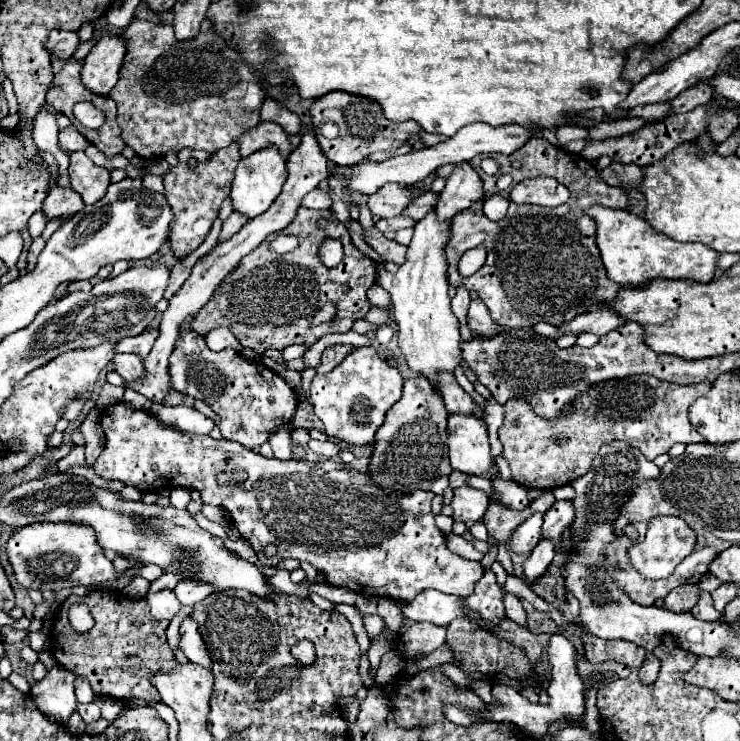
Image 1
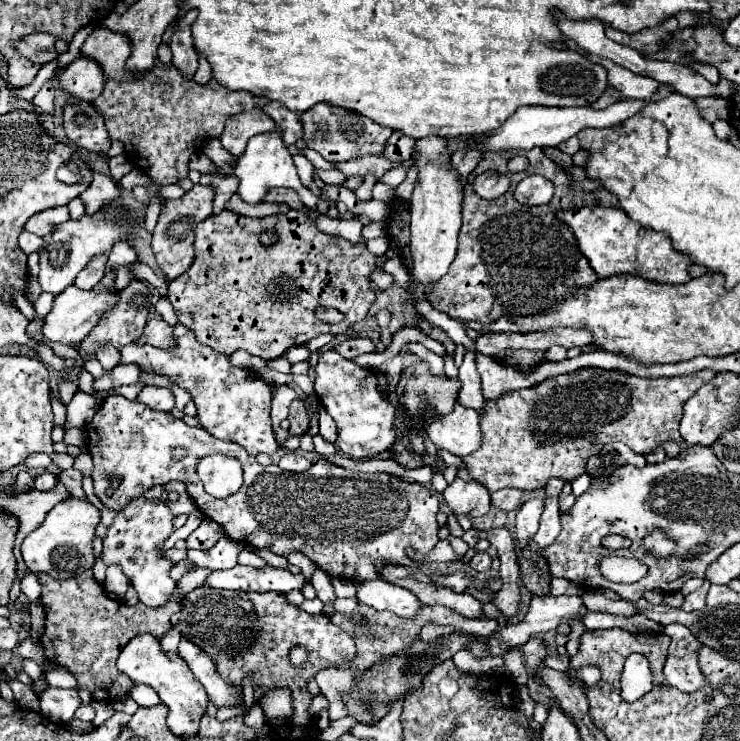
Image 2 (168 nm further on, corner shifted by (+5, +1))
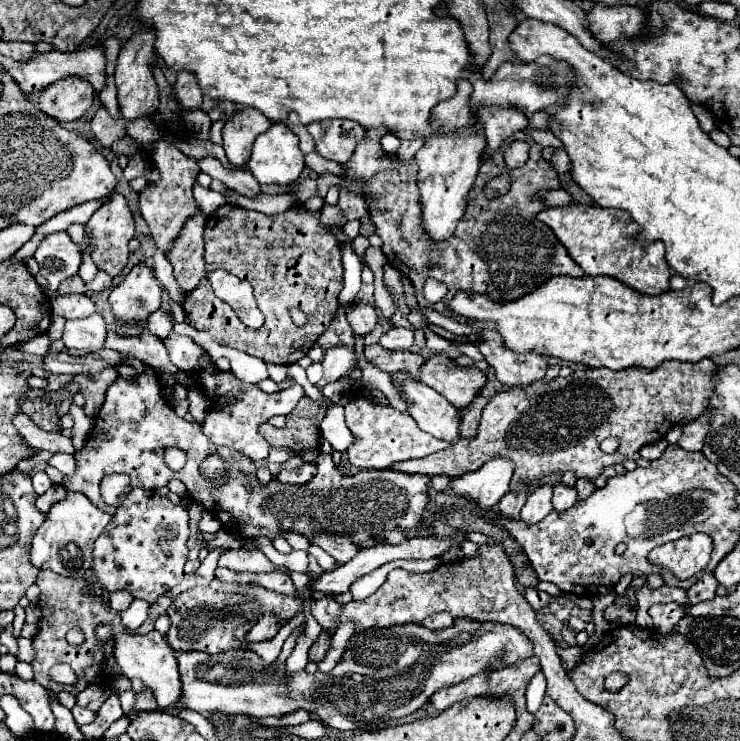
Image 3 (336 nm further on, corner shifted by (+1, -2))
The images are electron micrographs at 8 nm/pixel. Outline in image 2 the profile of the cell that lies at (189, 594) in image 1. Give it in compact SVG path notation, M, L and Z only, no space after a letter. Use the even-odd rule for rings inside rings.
M235 565L225 571L213 571L207 579L205 587L217 589L231 589L231 591L275 591L275 593L289 593L301 591L309 581L299 573L293 575L289 569L277 569L265 565L261 569Z

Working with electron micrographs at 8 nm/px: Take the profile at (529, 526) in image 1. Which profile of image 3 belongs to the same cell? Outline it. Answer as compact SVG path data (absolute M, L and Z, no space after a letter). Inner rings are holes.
M541 486L533 494L527 496L527 502L525 502L523 510L521 510L521 520L525 524L529 524L529 526L537 524L553 510L553 506L551 506L551 490L553 490L551 486Z

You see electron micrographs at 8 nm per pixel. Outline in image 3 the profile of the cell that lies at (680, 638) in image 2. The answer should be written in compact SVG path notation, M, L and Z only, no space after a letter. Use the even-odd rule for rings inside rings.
M677 602L655 604L649 608L649 614L653 618L653 628L667 636L675 632L675 624L685 616L685 606Z

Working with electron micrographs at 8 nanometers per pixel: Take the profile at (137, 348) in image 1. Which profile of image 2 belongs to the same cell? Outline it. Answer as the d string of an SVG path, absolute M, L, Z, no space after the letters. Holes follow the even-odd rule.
M159 317L147 321L145 333L141 335L141 339L137 343L141 343L141 345L149 343L149 345L155 345L159 349L167 349L167 345L175 345L175 341L171 337L171 327Z

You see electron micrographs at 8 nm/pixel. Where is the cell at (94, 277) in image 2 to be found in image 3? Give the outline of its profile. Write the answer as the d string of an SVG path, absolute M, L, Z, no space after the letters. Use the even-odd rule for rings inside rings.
M113 190L111 200L107 204L103 204L91 216L91 220L87 222L87 230L93 236L91 238L91 248L93 248L91 258L93 258L93 262L97 264L99 270L107 272L109 276L117 276L127 266L127 258L129 258L127 242L135 234L135 220L133 220L133 214L131 214L129 206L127 206L127 200L117 190Z

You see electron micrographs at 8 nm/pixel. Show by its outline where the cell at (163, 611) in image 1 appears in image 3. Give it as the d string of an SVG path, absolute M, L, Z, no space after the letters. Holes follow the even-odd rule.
M143 488L129 492L93 548L93 570L99 584L109 592L129 590L135 598L155 604L159 596L183 580L183 564L189 552L185 546L189 538L187 520L187 510L157 492Z

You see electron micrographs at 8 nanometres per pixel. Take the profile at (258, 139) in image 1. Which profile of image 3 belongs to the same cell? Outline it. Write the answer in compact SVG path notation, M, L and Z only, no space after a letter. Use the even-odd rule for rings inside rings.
M243 108L233 114L233 118L223 126L223 148L229 162L243 166L249 160L255 138L267 132L271 126L273 122L255 108Z

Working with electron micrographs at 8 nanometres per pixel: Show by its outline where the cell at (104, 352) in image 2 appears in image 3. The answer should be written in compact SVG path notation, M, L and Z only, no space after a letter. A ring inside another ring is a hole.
M101 314L87 316L83 320L67 320L63 330L63 344L69 348L69 352L77 352L77 354L99 352L103 350L105 334L107 334L107 326Z

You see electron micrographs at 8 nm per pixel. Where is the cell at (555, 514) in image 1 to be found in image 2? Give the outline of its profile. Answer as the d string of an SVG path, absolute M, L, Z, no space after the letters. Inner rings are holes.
M565 483L559 499L561 499L561 513L565 513L565 511L569 511L569 509L573 507L575 495L573 495L573 491L571 491L571 483Z

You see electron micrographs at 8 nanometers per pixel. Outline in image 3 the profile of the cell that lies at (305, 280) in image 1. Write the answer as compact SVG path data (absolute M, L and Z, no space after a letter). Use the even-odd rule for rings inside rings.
M231 204L213 212L205 226L205 268L207 272L223 268L237 278L247 280L255 290L255 300L265 316L265 324L257 330L245 326L233 308L215 296L207 276L183 298L181 306L187 322L197 330L211 334L219 344L257 356L267 364L293 364L303 358L341 308L341 246L333 232L321 224L319 216L319 212L307 212L301 206L293 206L277 216L251 212ZM293 306L305 312L305 326L297 326L291 320L289 310Z

